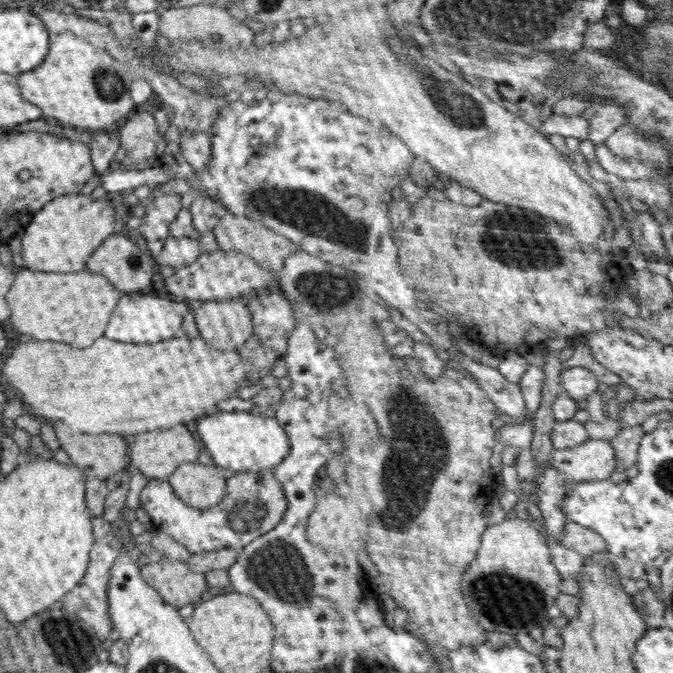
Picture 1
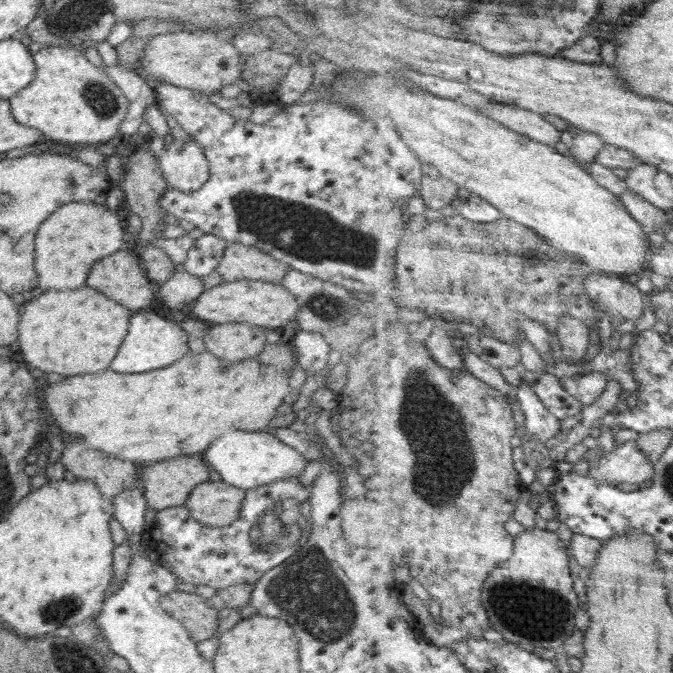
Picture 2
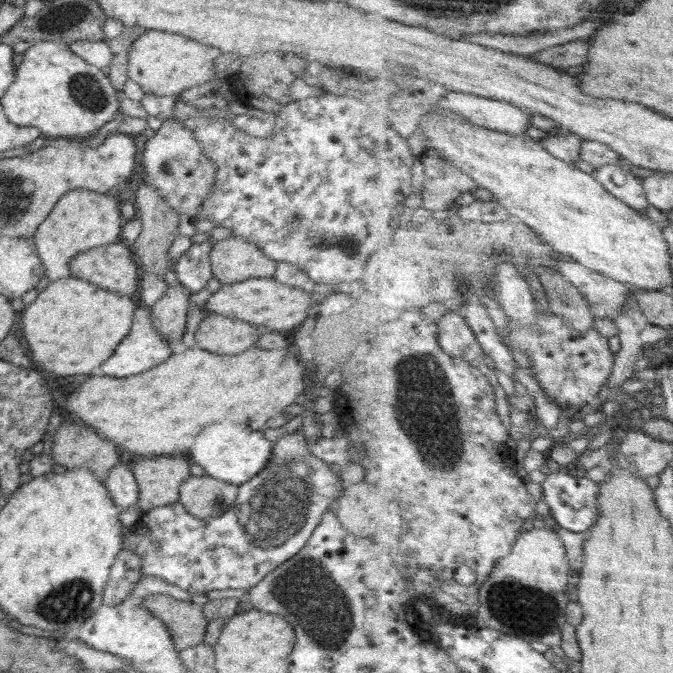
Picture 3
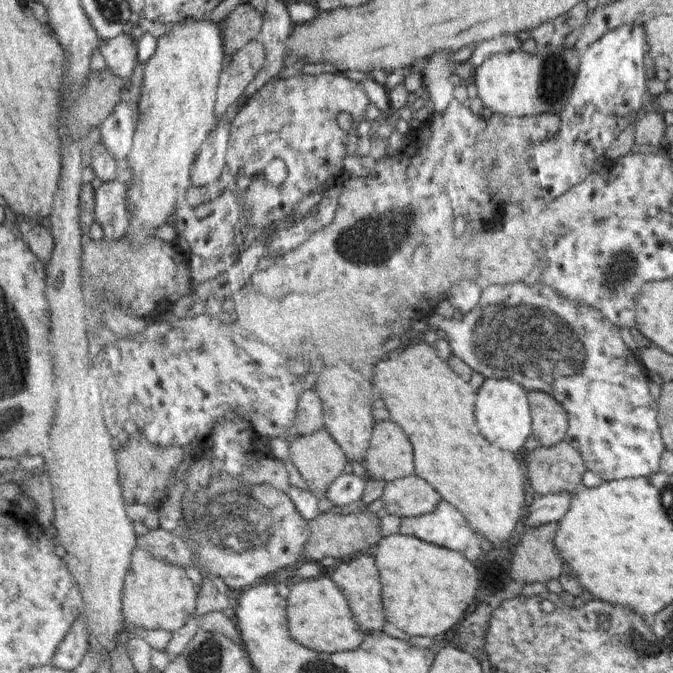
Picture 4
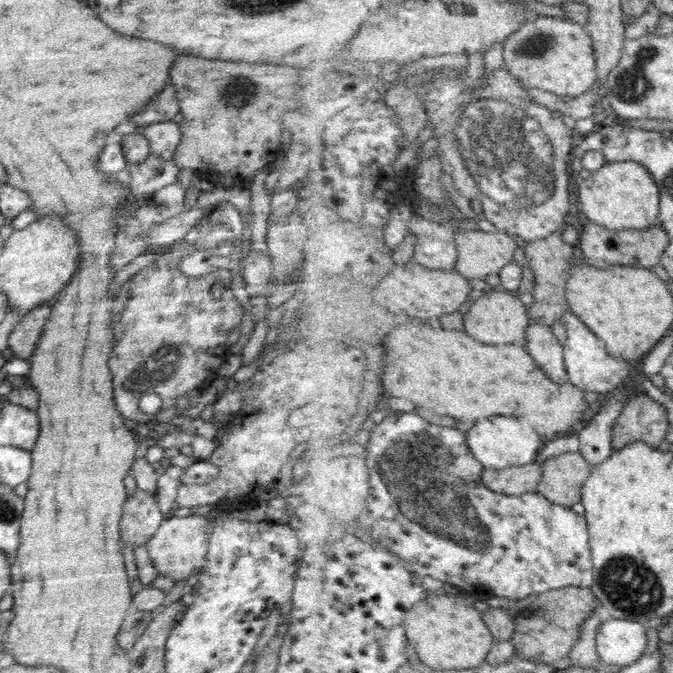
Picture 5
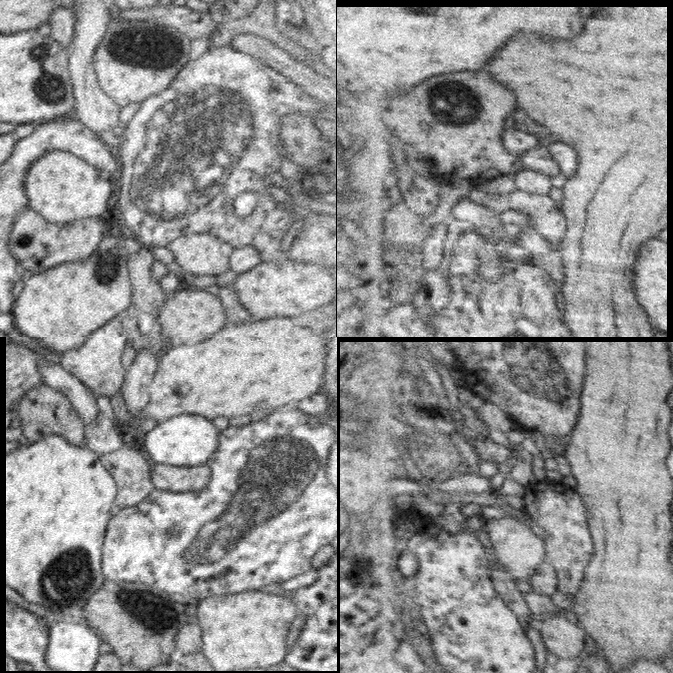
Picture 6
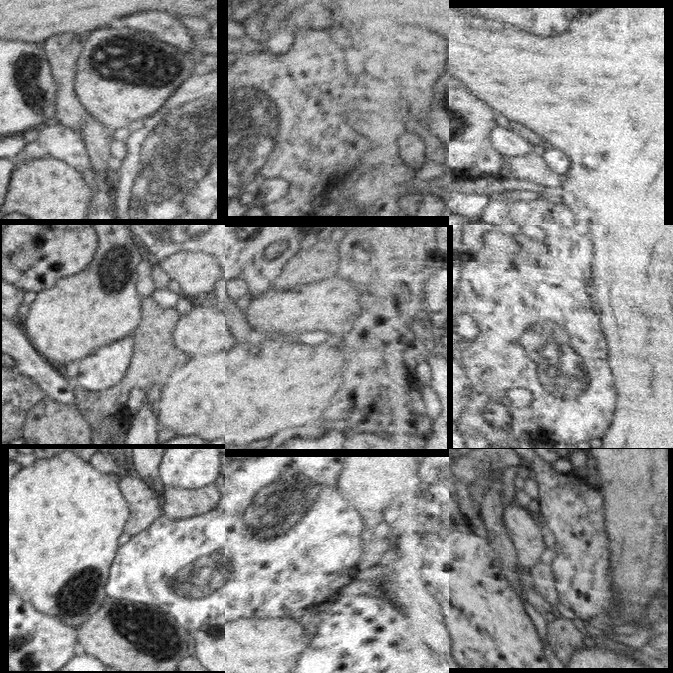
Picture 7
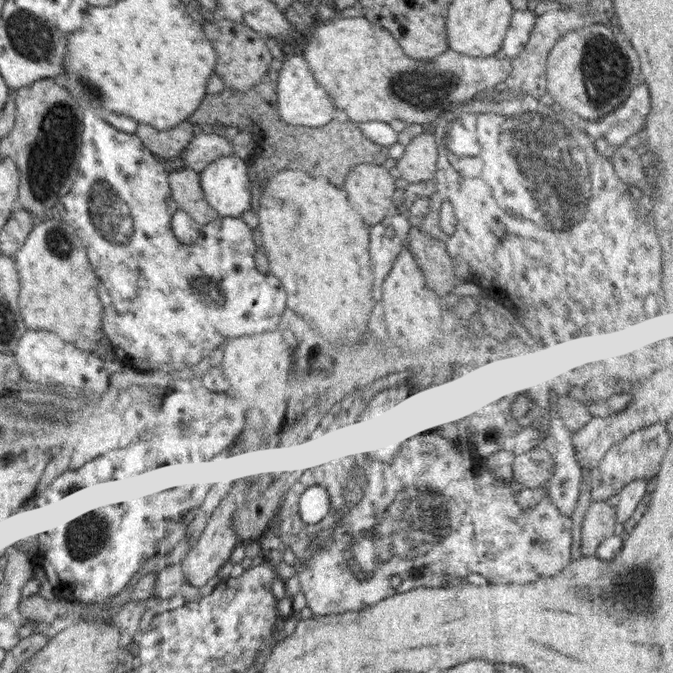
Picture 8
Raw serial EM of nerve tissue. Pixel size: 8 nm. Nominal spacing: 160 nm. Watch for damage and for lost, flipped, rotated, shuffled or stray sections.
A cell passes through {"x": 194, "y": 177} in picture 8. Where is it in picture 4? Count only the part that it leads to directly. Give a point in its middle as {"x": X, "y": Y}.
{"x": 549, "y": 421}

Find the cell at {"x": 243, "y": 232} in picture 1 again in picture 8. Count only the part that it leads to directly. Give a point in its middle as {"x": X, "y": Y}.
{"x": 418, "y": 164}

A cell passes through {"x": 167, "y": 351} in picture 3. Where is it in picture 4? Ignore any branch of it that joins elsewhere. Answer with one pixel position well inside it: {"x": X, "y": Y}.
{"x": 445, "y": 526}

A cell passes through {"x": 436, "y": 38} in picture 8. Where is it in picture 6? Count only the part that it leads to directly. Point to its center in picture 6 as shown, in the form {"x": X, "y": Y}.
{"x": 40, "y": 246}

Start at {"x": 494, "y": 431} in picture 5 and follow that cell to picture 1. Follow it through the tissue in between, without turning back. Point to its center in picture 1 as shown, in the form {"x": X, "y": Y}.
{"x": 236, "y": 442}

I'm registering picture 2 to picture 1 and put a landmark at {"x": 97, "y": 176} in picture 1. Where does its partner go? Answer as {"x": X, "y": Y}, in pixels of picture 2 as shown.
{"x": 102, "y": 201}

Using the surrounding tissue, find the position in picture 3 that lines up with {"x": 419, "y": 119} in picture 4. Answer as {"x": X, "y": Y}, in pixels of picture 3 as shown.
{"x": 520, "y": 463}

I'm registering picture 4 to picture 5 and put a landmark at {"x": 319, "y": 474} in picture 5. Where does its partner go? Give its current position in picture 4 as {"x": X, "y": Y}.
{"x": 479, "y": 250}

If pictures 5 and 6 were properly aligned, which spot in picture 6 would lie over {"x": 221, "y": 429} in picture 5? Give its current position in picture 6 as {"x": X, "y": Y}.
{"x": 478, "y": 439}

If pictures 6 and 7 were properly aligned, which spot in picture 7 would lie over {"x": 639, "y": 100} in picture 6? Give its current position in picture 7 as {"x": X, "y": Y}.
{"x": 645, "y": 105}

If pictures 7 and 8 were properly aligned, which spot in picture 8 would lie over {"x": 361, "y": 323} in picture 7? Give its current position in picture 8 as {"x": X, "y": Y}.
{"x": 383, "y": 338}

